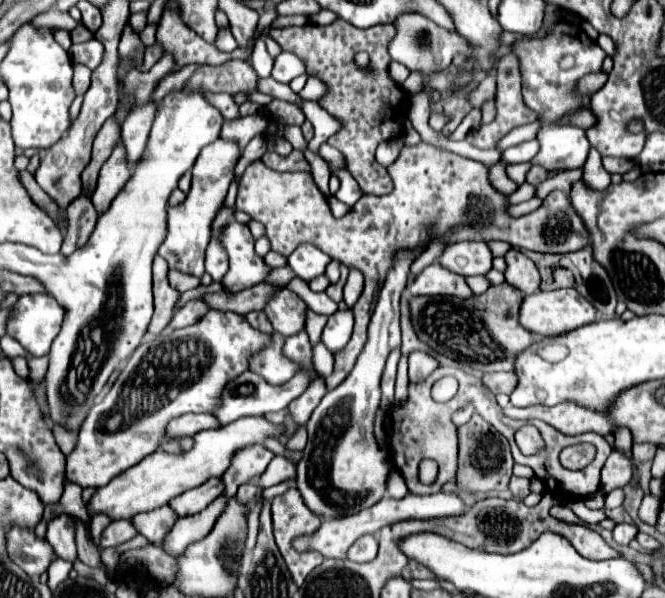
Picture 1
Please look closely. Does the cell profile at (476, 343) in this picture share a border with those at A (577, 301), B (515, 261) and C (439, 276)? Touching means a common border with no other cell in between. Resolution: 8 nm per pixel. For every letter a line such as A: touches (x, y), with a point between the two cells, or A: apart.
A: touches (521, 323)
B: touches (515, 287)
C: touches (442, 294)

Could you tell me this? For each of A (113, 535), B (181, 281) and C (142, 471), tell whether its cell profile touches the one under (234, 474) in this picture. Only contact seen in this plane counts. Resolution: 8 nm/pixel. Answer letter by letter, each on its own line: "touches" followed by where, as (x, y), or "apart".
A: apart
B: apart
C: touches (235, 455)

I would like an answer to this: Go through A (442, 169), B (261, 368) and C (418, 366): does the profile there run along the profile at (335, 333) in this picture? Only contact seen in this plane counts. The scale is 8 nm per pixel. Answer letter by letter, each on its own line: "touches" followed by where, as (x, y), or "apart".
A: touches (352, 332)
B: apart
C: apart

